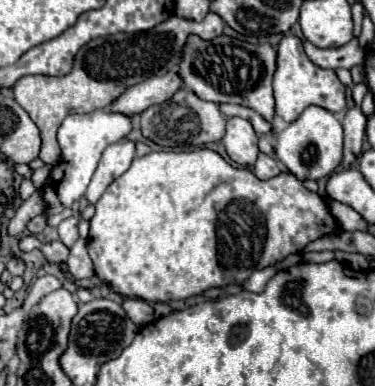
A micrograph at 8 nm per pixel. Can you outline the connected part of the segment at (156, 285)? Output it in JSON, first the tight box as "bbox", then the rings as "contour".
{"bbox":[88,148,340,304],"contour":[[[198,148],[192,152],[150,152],[142,158],[134,158],[130,170],[124,172],[118,180],[114,180],[96,204],[96,214],[90,220],[88,252],[90,252],[90,258],[94,262],[94,272],[104,286],[108,286],[112,292],[116,292],[124,298],[140,298],[140,300],[146,300],[150,304],[156,304],[156,302],[184,300],[184,298],[190,298],[196,294],[204,294],[206,290],[216,288],[216,286],[244,284],[252,276],[252,272],[274,266],[290,254],[300,254],[306,244],[310,244],[322,236],[332,236],[332,234],[340,234],[340,224],[330,214],[326,200],[320,194],[306,190],[304,184],[296,176],[292,176],[290,172],[282,172],[270,180],[258,180],[252,170],[234,168],[214,150]]]}

